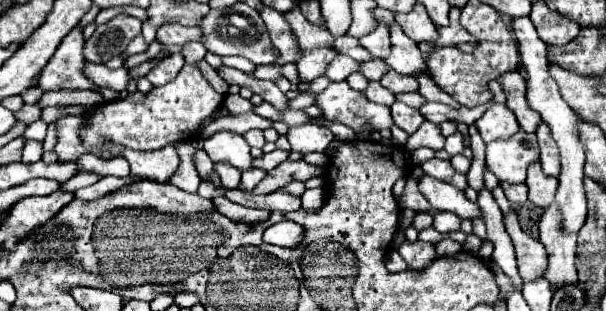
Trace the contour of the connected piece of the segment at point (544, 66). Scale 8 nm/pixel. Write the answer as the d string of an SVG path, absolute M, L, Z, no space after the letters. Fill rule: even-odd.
M518 17L512 19L512 31L518 43L518 51L520 51L520 59L522 65L528 71L528 103L534 111L540 113L542 121L552 129L554 141L560 149L560 161L562 161L562 171L558 175L558 191L556 191L556 203L558 203L558 211L562 211L562 227L566 227L566 231L574 231L578 233L580 227L586 221L586 195L584 195L584 145L576 133L576 113L568 107L568 103L562 99L558 85L554 83L554 79L548 73L548 57L546 57L546 49L548 45L538 37L532 21L528 17Z

